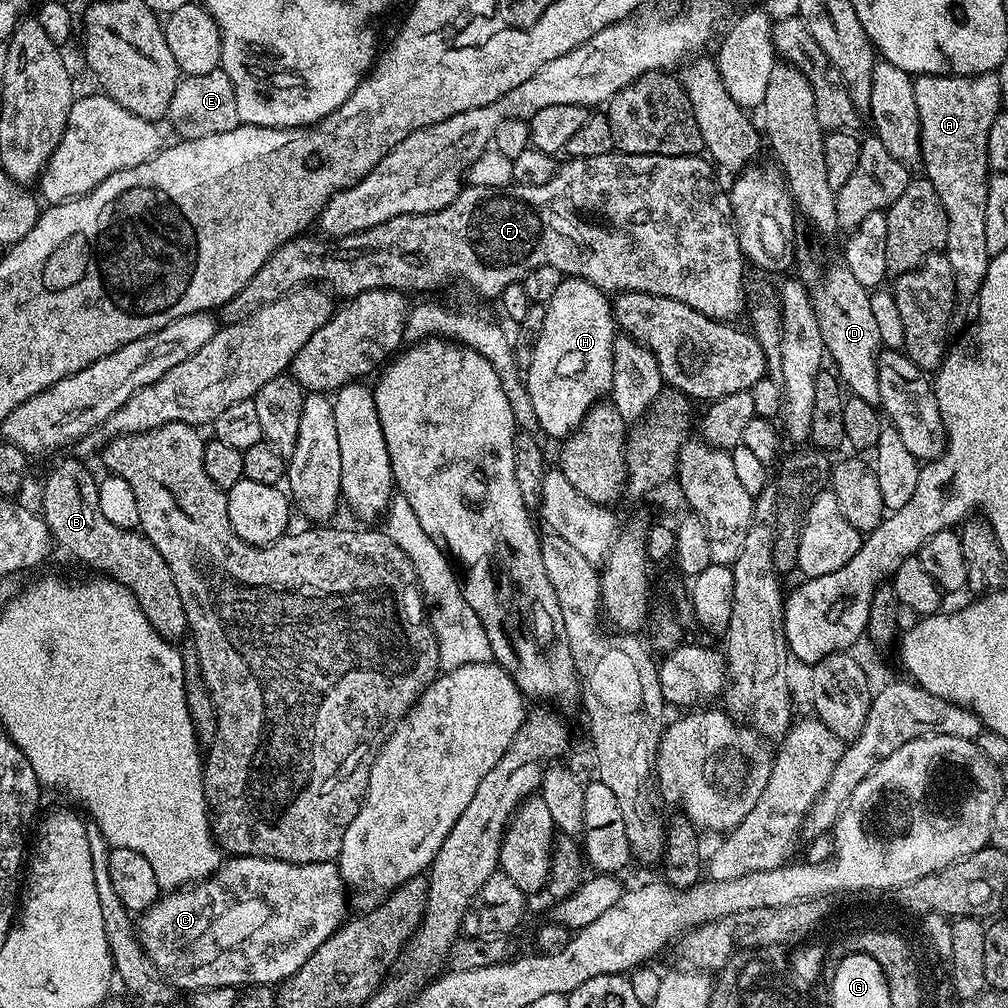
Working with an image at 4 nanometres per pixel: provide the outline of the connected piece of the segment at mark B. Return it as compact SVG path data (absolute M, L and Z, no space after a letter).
M64 460L54 465L44 480L44 497L38 508L53 541L82 563L98 568L102 571L99 573L107 574L115 583L130 589L142 614L146 614L146 622L154 626L163 640L183 641L188 632L188 619L186 610L182 610L182 598L178 598L178 586L174 586L170 566L143 534L130 528L119 528L102 514L97 485L88 484L88 472L79 464L81 461L76 460Z

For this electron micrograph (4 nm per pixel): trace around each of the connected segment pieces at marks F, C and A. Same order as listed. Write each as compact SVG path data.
M613 150L606 154L598 154L598 158L569 159L567 163L561 163L557 167L555 175L545 185L512 186L509 188L464 186L454 198L454 202L450 202L450 206L446 206L442 210L434 210L426 214L402 214L390 218L370 230L355 232L352 236L332 238L327 242L323 239L320 239L321 241L315 240L312 234L295 236L293 240L287 240L278 250L274 250L274 254L270 254L270 258L266 258L266 262L262 262L258 274L254 274L254 278L250 278L250 282L246 282L246 286L242 286L242 290L238 290L238 294L234 294L234 298L230 298L225 304L220 305L218 309L219 323L221 325L241 324L246 318L253 316L262 306L282 298L288 292L295 292L301 286L323 285L333 297L351 298L360 292L369 292L375 288L395 288L397 290L417 288L418 291L424 292L427 288L440 288L443 284L450 283L451 280L461 280L462 283L469 284L480 296L499 298L502 290L506 290L506 286L521 283L524 276L530 274L530 270L547 264L554 266L554 270L558 270L565 277L578 276L580 279L598 286L608 294L645 292L655 296L665 296L666 298L674 298L678 302L686 302L686 306L690 306L715 320L735 321L735 316L739 314L740 307L744 304L743 284L746 261L732 223L732 208L728 204L728 192L725 189L716 188L716 180L712 177L713 165L703 155L647 156L646 154L630 154L629 152Z
M232 856L225 859L211 876L204 880L197 880L183 888L165 891L159 900L155 900L149 908L139 913L139 940L148 956L151 967L173 989L203 990L205 988L221 988L222 986L234 986L235 988L241 986L276 986L290 979L306 962L306 958L310 958L310 954L314 954L314 950L318 950L318 946L322 946L322 942L326 942L326 938L334 935L340 929L341 924L345 923L344 888L346 889L346 882L340 877L340 865L330 860L314 862L313 864L291 864L285 860L267 860L265 856Z
M983 72L977 76L916 76L913 79L914 103L918 106L920 123L920 160L924 164L923 175L938 190L942 206L946 210L946 242L944 257L954 270L957 301L975 301L980 294L980 283L986 278L988 261L986 250L986 194L990 169L986 141L990 139L990 126L994 126L996 115L1002 110L999 78L996 72Z

